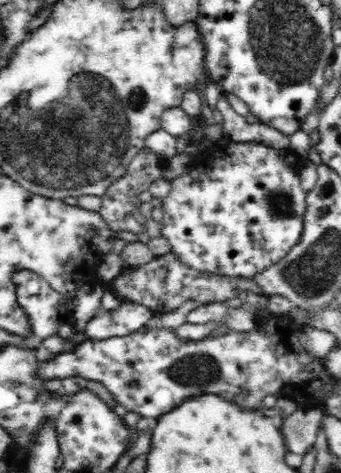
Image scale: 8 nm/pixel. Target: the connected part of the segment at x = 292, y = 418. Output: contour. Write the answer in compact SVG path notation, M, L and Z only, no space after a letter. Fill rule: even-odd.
M302 407L297 408L283 420L279 429L290 452L304 456L309 449L314 448L314 441L323 416L321 408Z

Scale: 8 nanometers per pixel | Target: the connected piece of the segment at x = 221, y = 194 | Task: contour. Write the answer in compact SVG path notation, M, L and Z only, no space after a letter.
M232 142L216 152L214 156L210 156L208 160L204 160L204 166L198 166L194 170L190 170L184 176L172 179L171 190L162 201L162 224L161 236L164 236L170 246L171 250L177 255L180 255L183 263L188 263L191 267L199 271L213 272L219 275L237 275L238 278L251 279L257 272L273 265L279 258L282 258L298 241L303 231L301 224L301 216L306 208L306 195L300 186L299 172L293 165L293 154L289 149L276 149L263 144L256 144L256 142Z

